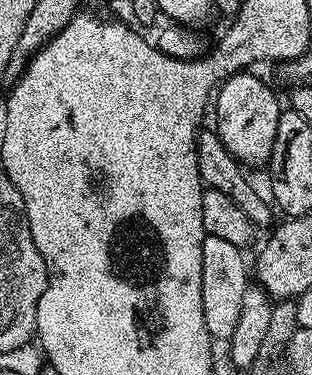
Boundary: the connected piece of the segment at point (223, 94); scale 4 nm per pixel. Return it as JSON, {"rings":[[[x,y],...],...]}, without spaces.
{"rings":[[[253,73],[232,75],[218,86],[215,92],[215,130],[242,167],[264,168],[271,157],[271,149],[275,149],[275,133],[279,129],[283,103],[277,100],[276,93],[259,76],[249,74]]]}

